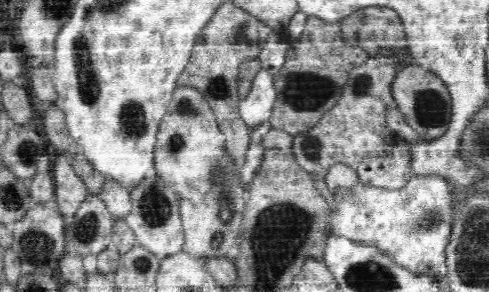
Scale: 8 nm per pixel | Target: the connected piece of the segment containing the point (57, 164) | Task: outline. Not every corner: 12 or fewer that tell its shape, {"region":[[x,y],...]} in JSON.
{"region":[[52,153],[54,204],[68,219],[88,196],[65,153]]}

